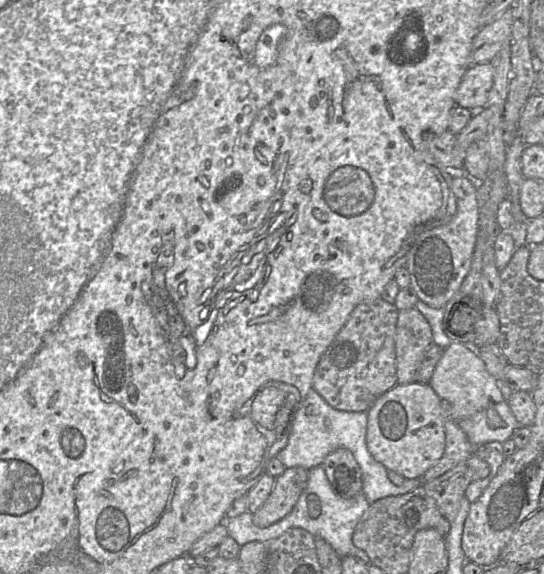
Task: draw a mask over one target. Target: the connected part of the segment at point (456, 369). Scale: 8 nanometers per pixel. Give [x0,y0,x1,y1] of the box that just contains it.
[429,342,521,448]

